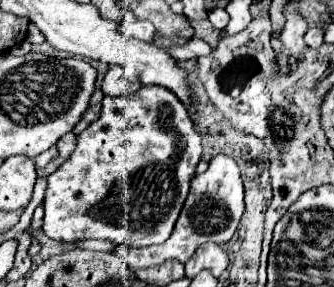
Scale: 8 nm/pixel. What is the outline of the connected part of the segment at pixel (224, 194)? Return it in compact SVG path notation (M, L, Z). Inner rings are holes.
M215 156L209 162L207 172L197 174L195 180L191 182L191 192L187 196L183 212L181 212L169 240L165 240L159 246L149 246L149 248L127 248L127 256L123 256L123 258L133 268L159 266L165 260L177 260L177 262L185 264L201 244L229 242L239 226L241 214L243 214L243 182L241 182L239 166L229 156Z

